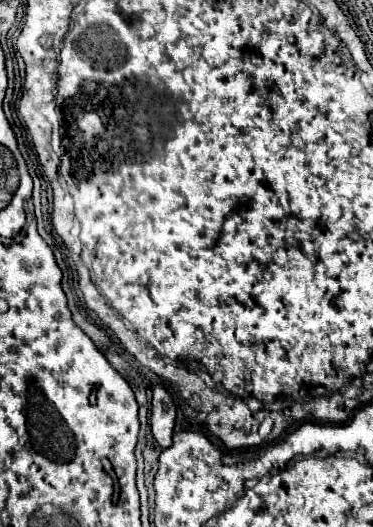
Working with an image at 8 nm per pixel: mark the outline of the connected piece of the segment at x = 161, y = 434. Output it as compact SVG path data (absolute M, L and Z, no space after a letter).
M155 386L151 398L151 432L161 448L167 448L171 444L173 426L175 426L175 404L163 386Z

